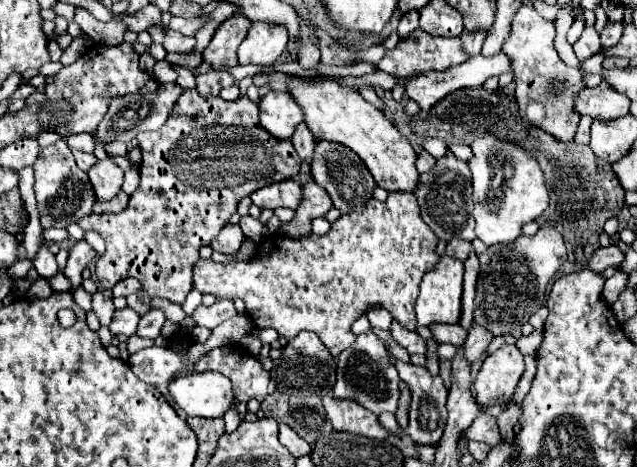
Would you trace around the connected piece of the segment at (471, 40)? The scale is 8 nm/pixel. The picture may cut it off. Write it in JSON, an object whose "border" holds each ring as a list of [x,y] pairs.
{"border":[[[463,31],[461,33],[461,41],[463,41],[463,49],[469,55],[479,55],[481,53],[481,45],[485,41],[485,33],[483,31]]]}

